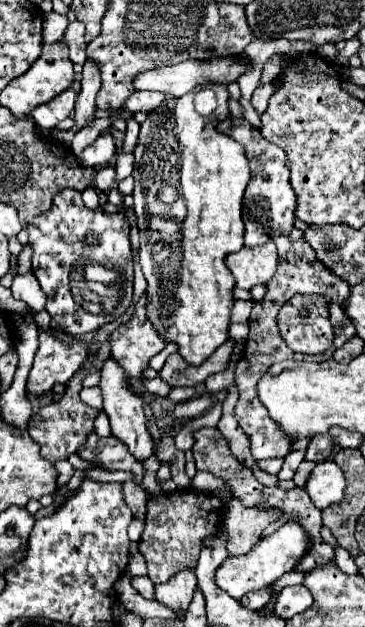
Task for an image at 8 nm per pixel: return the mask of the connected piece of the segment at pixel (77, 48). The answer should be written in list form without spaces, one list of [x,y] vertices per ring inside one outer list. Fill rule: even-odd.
[[[70,22],[66,36],[64,36],[68,50],[70,50],[70,60],[76,64],[84,64],[86,60],[86,42],[84,42],[84,26],[82,22]]]

